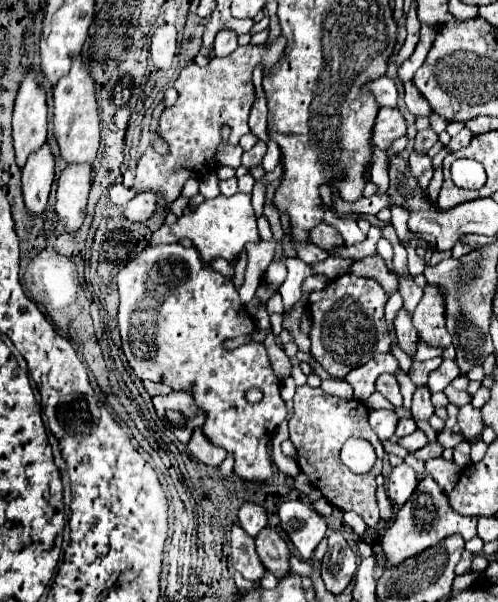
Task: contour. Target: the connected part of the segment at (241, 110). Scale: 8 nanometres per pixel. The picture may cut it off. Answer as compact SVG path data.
M279 36L271 44L237 46L233 54L225 58L213 58L207 66L191 66L191 68L185 66L173 84L179 98L175 106L167 108L161 114L157 128L157 134L167 142L169 152L161 156L153 148L149 148L149 152L141 156L137 164L137 186L141 190L155 192L169 206L179 198L181 188L189 178L201 180L209 172L213 172L219 166L217 162L217 148L221 144L221 136L217 134L219 126L221 124L231 126L231 136L229 136L231 146L237 146L239 138L251 132L247 122L251 104L255 100L253 70L261 66L263 74L267 74L283 56L283 52L285 52L285 36Z

